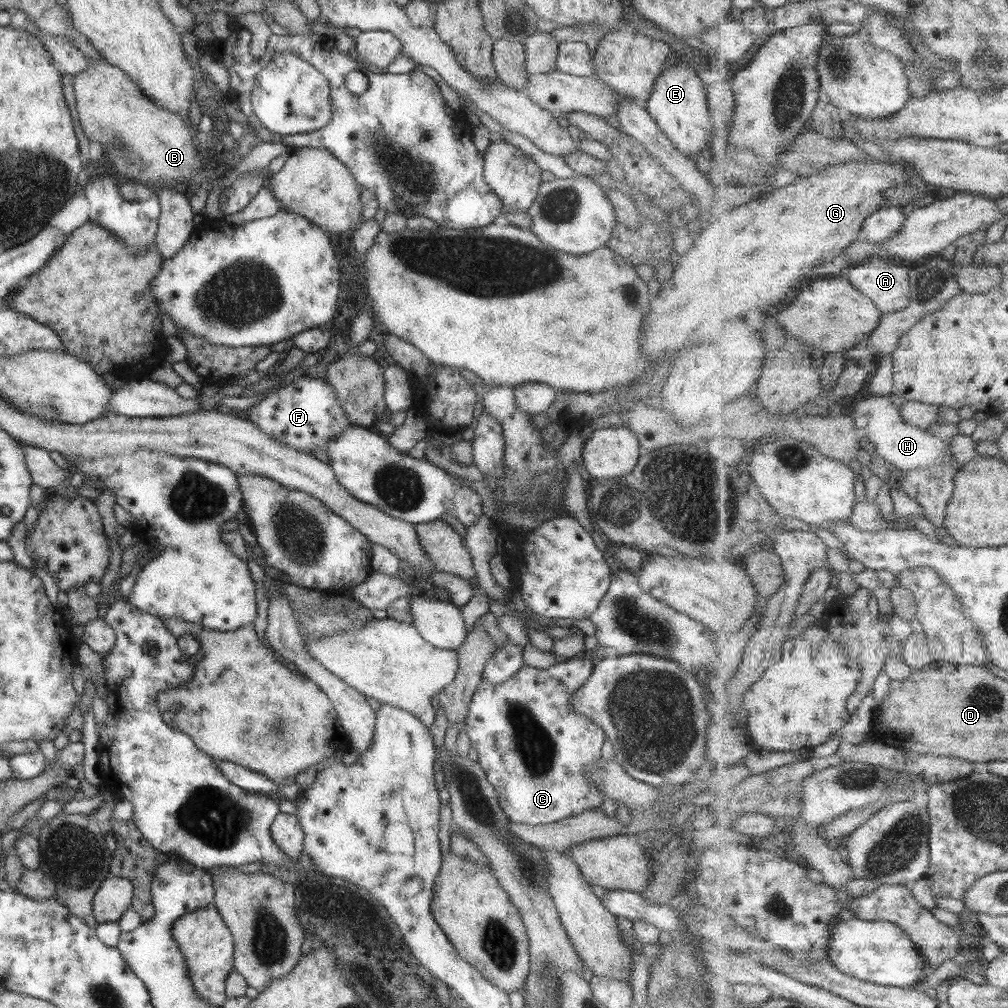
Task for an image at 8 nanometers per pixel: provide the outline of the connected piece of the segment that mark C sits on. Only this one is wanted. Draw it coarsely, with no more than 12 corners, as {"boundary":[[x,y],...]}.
{"boundary":[[594,662],[479,681],[463,732],[509,821],[593,810]]}

